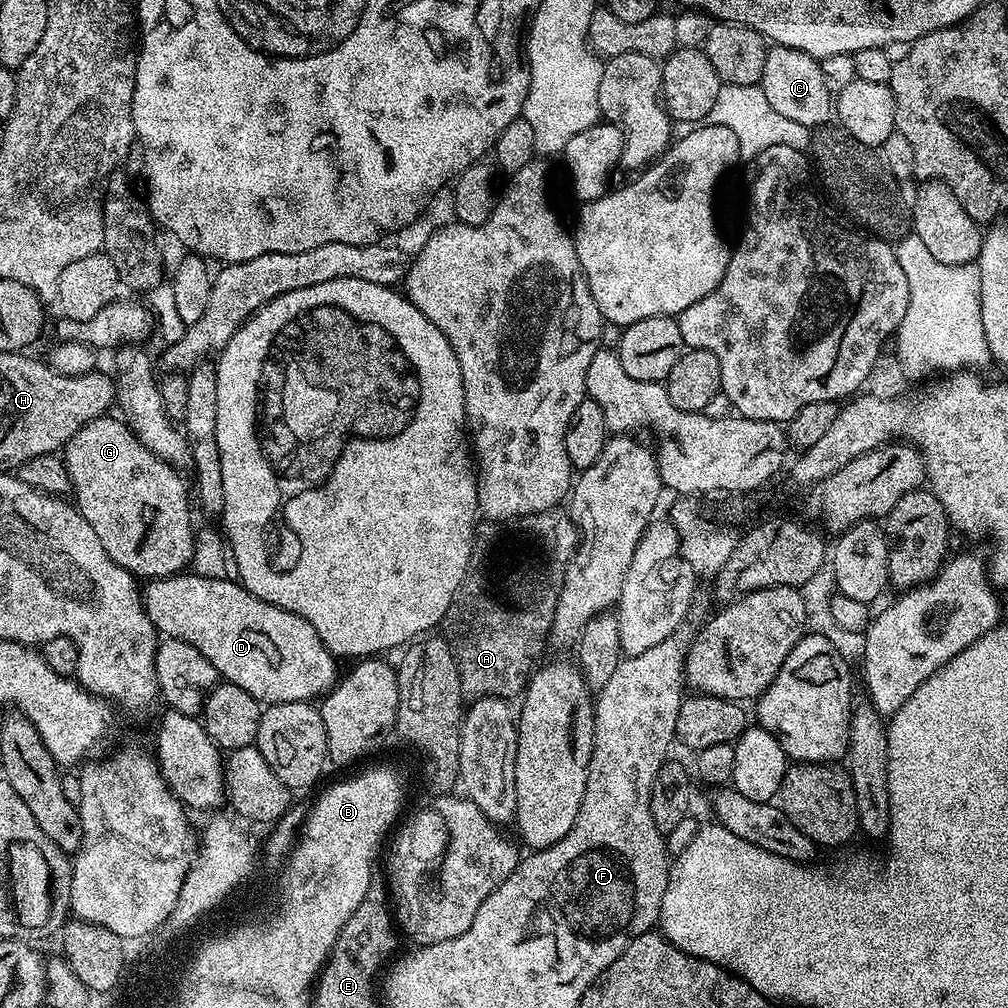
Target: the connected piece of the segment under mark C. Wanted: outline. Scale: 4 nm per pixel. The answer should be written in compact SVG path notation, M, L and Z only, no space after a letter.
M772 44L766 54L766 66L762 66L758 86L766 94L766 102L770 102L770 106L790 122L802 122L802 126L815 130L833 119L834 96L822 78L820 60L802 50Z

